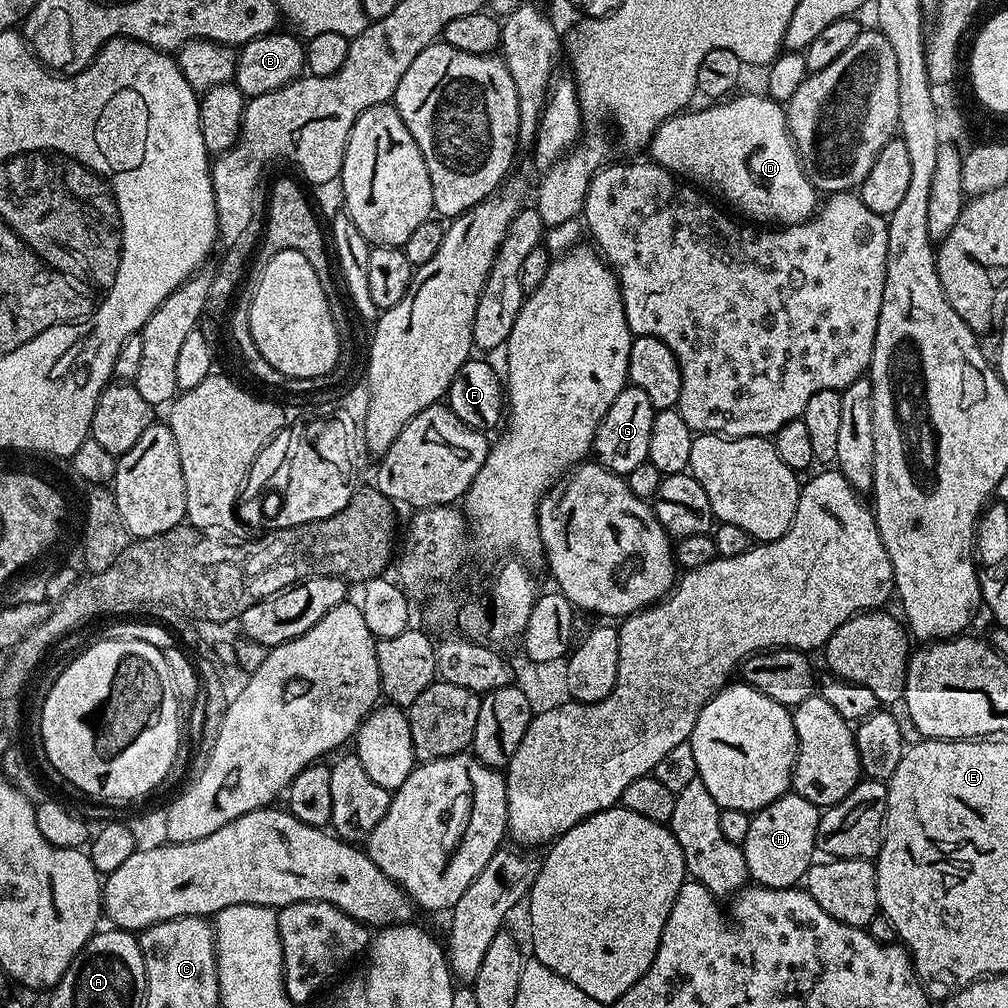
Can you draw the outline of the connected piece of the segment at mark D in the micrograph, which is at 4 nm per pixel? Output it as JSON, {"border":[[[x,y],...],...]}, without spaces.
{"border":[[[766,94],[740,95],[664,120],[652,135],[651,163],[701,189],[709,188],[704,190],[713,197],[721,196],[725,205],[733,204],[738,211],[765,220],[765,225],[787,226],[809,220],[817,211],[818,193],[804,173],[796,143],[788,133],[785,105]]]}

